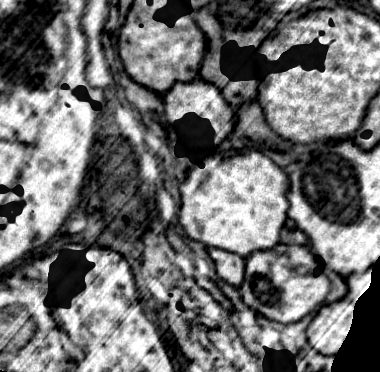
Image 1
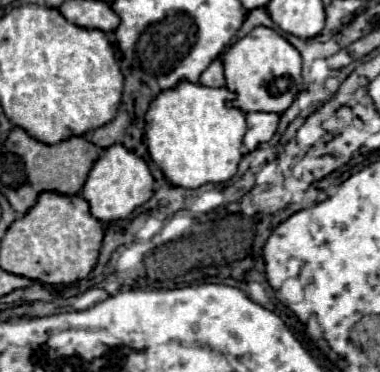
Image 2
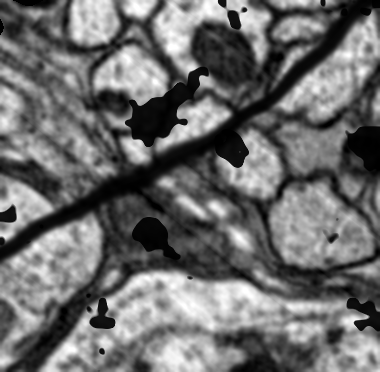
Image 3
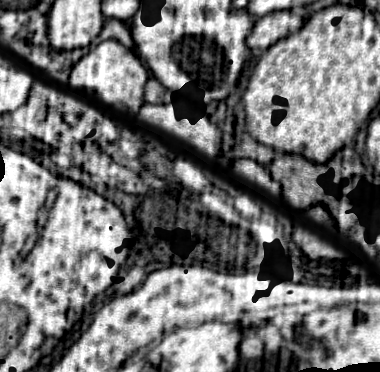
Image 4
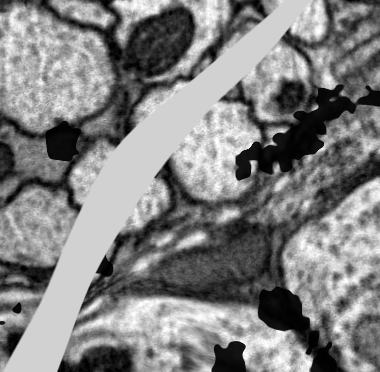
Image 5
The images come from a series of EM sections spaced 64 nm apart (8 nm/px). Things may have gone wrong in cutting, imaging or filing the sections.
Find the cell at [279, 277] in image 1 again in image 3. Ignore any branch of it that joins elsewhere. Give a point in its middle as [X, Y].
[130, 79]

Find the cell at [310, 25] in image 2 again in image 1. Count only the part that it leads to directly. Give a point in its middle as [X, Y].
[340, 328]

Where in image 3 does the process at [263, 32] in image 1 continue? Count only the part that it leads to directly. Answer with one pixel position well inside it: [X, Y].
[305, 150]

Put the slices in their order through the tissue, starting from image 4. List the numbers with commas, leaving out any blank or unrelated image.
4, 3, 2, 5, 1

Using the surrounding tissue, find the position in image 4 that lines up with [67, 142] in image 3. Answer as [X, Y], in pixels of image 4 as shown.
[65, 110]

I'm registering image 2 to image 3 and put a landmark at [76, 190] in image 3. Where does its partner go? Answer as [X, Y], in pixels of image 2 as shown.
[317, 171]

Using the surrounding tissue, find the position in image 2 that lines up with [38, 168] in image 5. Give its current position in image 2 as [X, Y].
[54, 179]

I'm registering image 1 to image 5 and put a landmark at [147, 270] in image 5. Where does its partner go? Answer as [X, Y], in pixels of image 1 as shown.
[122, 122]

